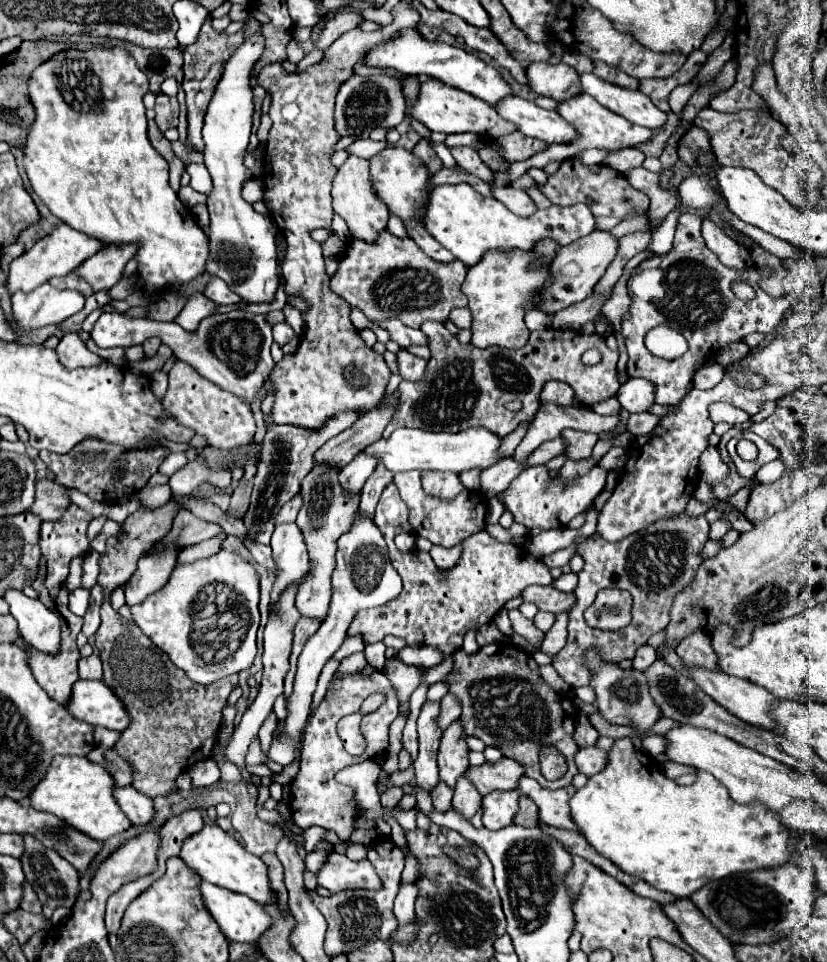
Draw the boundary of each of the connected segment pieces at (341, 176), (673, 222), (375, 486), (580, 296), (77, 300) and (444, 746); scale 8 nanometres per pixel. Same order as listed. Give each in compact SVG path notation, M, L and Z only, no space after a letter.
M349 156L335 174L331 196L333 196L333 208L349 224L351 236L357 236L365 242L367 240L373 242L377 232L387 226L389 208L381 202L381 198L377 196L377 192L373 188L371 174L369 174L369 160L359 158L359 156Z
M679 208L671 210L671 212L667 214L667 218L663 220L663 224L655 230L653 240L651 240L651 244L649 244L649 250L651 250L651 252L655 252L655 254L665 254L665 252L671 248L679 214L681 214Z
M377 464L375 472L369 476L369 480L365 482L365 486L363 486L363 490L361 490L361 504L359 504L359 508L361 508L365 514L373 516L375 504L377 504L381 492L383 492L383 488L385 488L391 480L393 480L393 474L387 472L387 468L385 468L383 464Z
M595 230L595 232L579 238L575 244L563 246L557 252L557 256L555 256L555 260L551 264L551 270L555 274L555 282L553 282L553 286L547 288L545 302L543 302L541 310L547 312L547 314L555 314L555 312L567 308L569 304L585 300L593 292L593 286L605 274L605 270L611 264L611 260L617 256L617 250L619 250L617 242L619 240L611 232L607 232L607 230Z
M43 284L29 294L17 292L11 304L15 326L31 332L49 324L59 324L79 312L85 304L85 296L75 290L57 290Z
M453 722L445 732L439 746L437 762L439 762L439 780L445 782L449 788L455 788L455 780L465 772L469 766L467 762L467 744L461 740L465 736L459 722Z

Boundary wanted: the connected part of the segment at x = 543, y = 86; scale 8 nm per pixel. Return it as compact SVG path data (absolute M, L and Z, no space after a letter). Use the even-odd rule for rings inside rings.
M535 62L525 68L527 84L535 94L549 96L553 100L567 100L581 92L579 74L567 64Z

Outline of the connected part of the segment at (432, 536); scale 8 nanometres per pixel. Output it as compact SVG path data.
M417 470L395 474L395 486L401 492L401 498L405 500L409 508L409 524L411 532L415 536L423 536L439 546L455 546L463 538L479 532L485 528L485 512L487 512L487 498L479 492L463 492L457 496L455 502L441 502L423 492L421 484L421 472Z

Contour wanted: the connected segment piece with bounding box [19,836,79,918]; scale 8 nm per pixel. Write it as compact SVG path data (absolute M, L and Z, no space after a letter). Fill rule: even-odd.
M23 836L23 838L25 838L25 852L19 860L27 882L33 886L43 904L43 916L51 918L53 910L59 906L71 908L75 904L75 896L79 894L79 872L71 864L67 864L67 860L63 860L53 848L47 848L33 836Z

